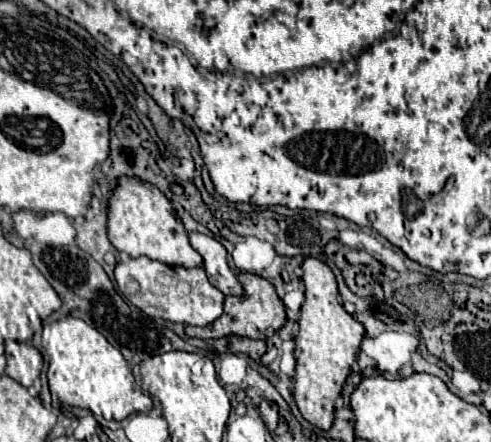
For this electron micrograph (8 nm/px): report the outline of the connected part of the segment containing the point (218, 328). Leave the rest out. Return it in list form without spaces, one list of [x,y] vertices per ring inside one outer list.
[[[239,272],[237,280],[243,286],[241,296],[227,296],[223,314],[209,326],[185,326],[185,334],[191,338],[223,338],[223,336],[247,336],[247,338],[267,338],[275,330],[279,330],[285,322],[285,306],[277,296],[273,284],[257,274]]]

